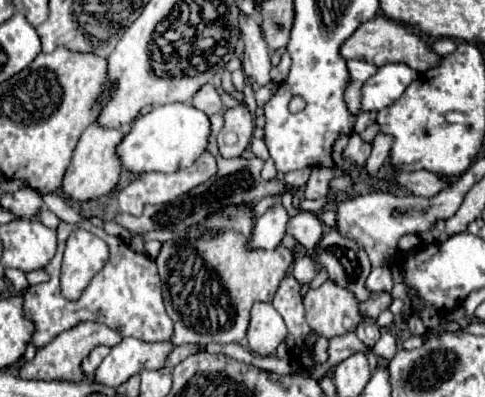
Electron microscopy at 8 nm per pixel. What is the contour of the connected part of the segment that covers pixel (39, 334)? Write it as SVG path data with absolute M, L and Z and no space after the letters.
M62 222L58 226L58 246L56 256L46 266L46 272L50 274L50 280L44 284L30 286L24 292L24 304L28 310L28 316L32 322L36 322L34 330L34 344L36 348L46 346L52 338L58 334L78 326L80 322L102 322L110 328L118 330L122 336L140 338L144 342L168 342L172 338L170 332L170 316L164 310L162 302L162 282L156 270L154 260L150 260L146 254L138 254L126 246L126 242L118 236L108 234L108 248L110 248L110 270L105 266L99 271L77 301L68 302L60 294L60 280L64 244L68 240L68 234L72 230L84 228L84 224L66 224Z

